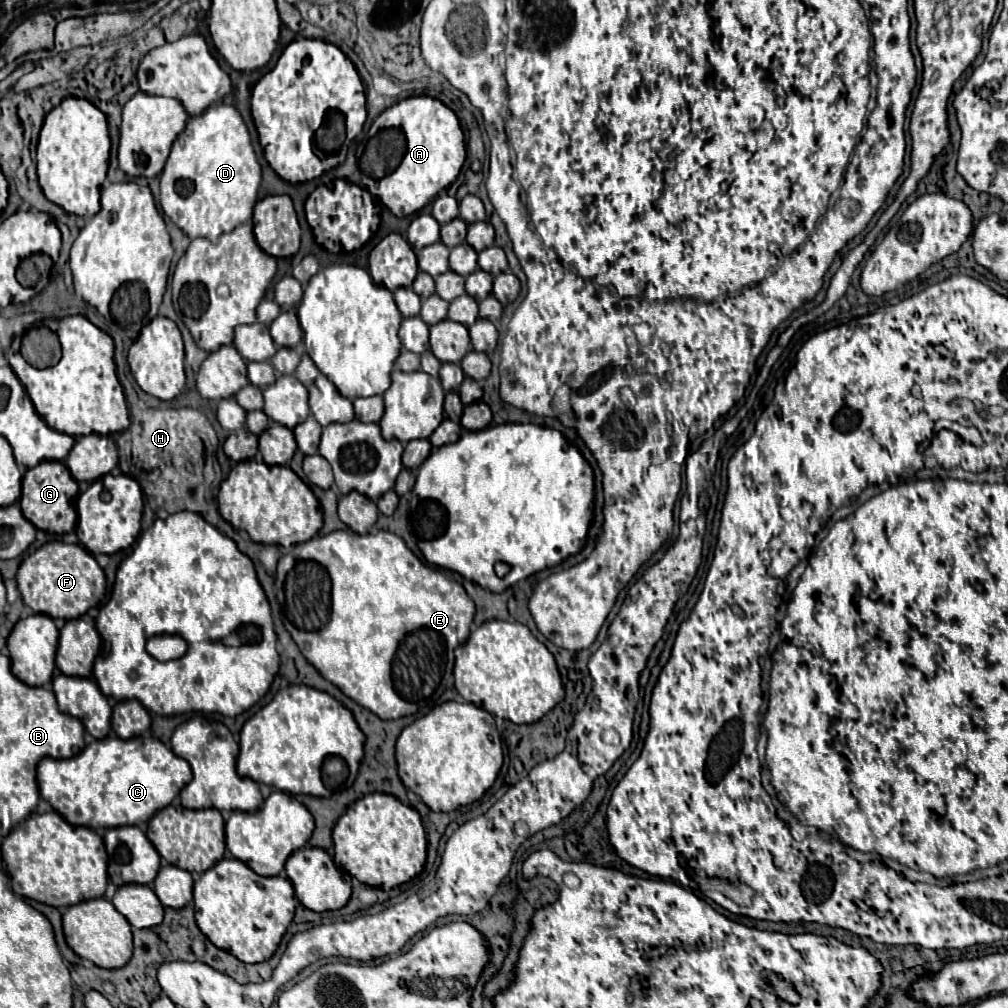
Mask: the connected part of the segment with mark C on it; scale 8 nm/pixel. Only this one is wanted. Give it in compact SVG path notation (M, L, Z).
M151 733L133 739L97 739L71 759L45 757L37 769L39 791L71 825L107 829L147 823L191 781L191 767Z

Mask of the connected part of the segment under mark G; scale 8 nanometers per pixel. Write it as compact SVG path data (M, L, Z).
M43 461L25 473L19 505L23 515L37 529L65 535L65 533L71 533L77 525L77 509L75 509L77 495L79 495L79 487L77 487L77 481L71 477L71 471L67 469L67 465L61 461Z

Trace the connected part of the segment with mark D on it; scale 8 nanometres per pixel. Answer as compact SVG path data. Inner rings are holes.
M211 105L197 117L187 121L183 133L175 139L171 155L161 173L161 209L163 213L181 227L191 239L209 237L215 241L221 233L235 229L241 223L247 223L253 215L257 203L257 191L261 185L261 165L255 157L249 131L243 123L243 117L233 105Z

